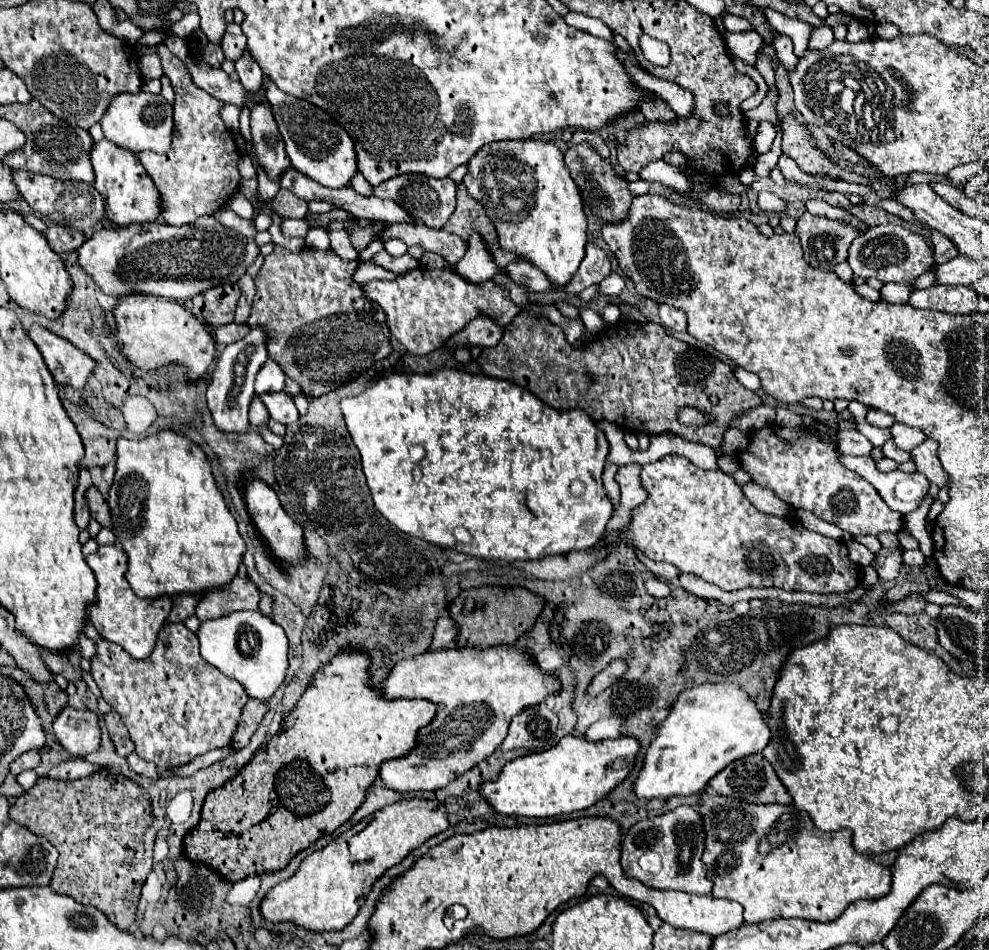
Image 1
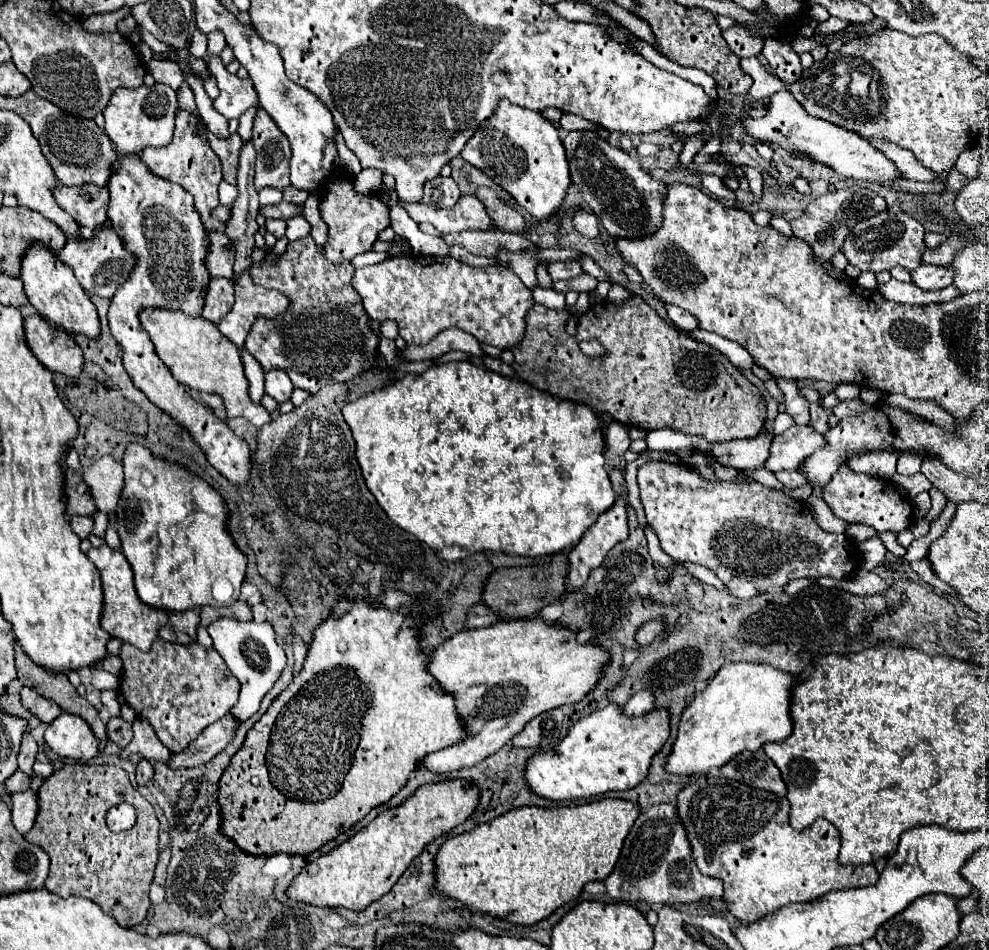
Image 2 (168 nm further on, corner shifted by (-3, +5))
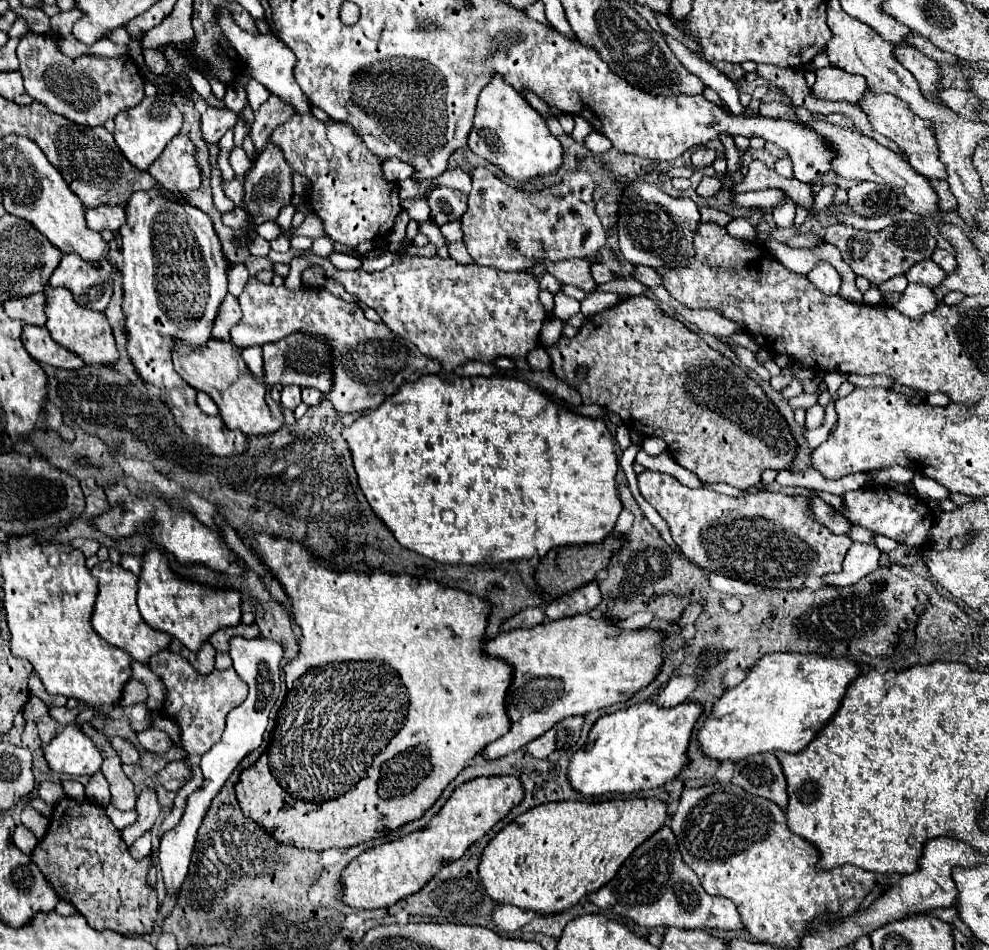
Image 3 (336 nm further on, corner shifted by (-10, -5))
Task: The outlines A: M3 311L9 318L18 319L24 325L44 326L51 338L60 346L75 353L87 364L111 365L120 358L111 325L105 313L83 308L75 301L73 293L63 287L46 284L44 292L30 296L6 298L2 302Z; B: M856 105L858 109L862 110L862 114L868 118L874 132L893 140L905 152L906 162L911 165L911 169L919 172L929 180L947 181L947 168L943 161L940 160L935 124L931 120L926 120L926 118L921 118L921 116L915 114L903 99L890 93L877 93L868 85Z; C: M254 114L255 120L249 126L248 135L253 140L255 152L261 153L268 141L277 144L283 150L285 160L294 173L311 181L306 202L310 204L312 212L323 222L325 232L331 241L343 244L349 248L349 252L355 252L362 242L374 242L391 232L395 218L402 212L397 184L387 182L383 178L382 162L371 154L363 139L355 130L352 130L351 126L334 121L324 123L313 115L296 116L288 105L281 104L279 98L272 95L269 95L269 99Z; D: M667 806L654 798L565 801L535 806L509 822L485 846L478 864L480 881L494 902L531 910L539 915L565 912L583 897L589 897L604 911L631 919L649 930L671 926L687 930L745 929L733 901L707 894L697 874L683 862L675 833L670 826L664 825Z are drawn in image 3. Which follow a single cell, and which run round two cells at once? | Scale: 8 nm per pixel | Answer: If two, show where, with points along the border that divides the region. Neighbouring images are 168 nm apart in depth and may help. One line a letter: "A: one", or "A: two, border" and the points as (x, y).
A: two, border (44, 292), (43, 312), (46, 318), (43, 323), (44, 325)
B: one
C: two, border (293, 114), (270, 134), (270, 140)
D: two, border (663, 825), (647, 837), (622, 862), (611, 879), (587, 896)

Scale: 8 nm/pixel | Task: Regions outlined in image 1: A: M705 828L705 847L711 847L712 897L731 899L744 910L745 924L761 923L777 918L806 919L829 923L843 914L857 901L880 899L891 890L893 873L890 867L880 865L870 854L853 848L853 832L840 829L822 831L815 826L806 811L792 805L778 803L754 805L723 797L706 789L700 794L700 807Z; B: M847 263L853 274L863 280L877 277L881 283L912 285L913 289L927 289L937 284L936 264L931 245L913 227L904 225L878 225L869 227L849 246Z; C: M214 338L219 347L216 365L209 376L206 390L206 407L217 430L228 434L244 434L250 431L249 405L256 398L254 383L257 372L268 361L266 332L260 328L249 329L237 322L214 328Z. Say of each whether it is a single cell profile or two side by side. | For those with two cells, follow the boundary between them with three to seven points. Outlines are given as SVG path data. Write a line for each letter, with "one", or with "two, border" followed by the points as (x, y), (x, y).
A: one
B: two, border (933, 263), (923, 273), (912, 284)
C: two, border (249, 329), (239, 340), (219, 349)

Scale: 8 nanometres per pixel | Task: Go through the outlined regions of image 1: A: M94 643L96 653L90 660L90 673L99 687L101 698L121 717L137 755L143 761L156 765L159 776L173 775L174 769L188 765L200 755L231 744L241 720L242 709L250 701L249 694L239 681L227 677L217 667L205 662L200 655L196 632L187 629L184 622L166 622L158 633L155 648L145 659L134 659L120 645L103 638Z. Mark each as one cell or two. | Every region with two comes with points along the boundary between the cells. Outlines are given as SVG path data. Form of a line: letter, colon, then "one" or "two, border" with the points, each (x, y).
A: one

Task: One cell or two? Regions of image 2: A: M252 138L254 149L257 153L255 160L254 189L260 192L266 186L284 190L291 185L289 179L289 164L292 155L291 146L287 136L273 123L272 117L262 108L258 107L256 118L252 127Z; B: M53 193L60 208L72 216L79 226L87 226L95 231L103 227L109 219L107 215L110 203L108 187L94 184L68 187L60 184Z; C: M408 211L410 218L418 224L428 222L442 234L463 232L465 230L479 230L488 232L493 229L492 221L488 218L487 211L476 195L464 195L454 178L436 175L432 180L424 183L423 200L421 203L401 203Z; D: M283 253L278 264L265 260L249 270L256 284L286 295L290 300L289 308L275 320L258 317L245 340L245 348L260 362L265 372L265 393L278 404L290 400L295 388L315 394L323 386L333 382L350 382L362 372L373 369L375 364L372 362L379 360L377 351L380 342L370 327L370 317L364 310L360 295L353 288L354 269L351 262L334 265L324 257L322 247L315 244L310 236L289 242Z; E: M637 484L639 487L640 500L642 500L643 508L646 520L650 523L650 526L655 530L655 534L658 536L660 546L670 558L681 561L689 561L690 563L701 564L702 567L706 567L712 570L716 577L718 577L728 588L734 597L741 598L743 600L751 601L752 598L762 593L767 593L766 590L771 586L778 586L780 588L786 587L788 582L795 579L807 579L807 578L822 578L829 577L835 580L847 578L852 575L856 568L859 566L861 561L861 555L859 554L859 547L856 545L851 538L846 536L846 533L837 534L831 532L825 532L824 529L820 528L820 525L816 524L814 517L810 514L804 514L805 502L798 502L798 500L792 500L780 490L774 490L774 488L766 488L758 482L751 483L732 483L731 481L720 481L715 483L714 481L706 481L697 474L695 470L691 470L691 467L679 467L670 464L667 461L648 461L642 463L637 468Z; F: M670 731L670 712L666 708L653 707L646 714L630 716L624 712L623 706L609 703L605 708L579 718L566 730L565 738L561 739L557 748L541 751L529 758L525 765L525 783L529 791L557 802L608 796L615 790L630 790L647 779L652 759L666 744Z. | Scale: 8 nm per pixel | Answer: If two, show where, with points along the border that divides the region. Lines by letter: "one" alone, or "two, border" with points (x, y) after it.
A: one
B: one
C: two, border (461, 193), (457, 200), (448, 208), (433, 208), (421, 203)
D: two, border (265, 373), (269, 369), (279, 368), (287, 375), (295, 387)
E: one
F: one

